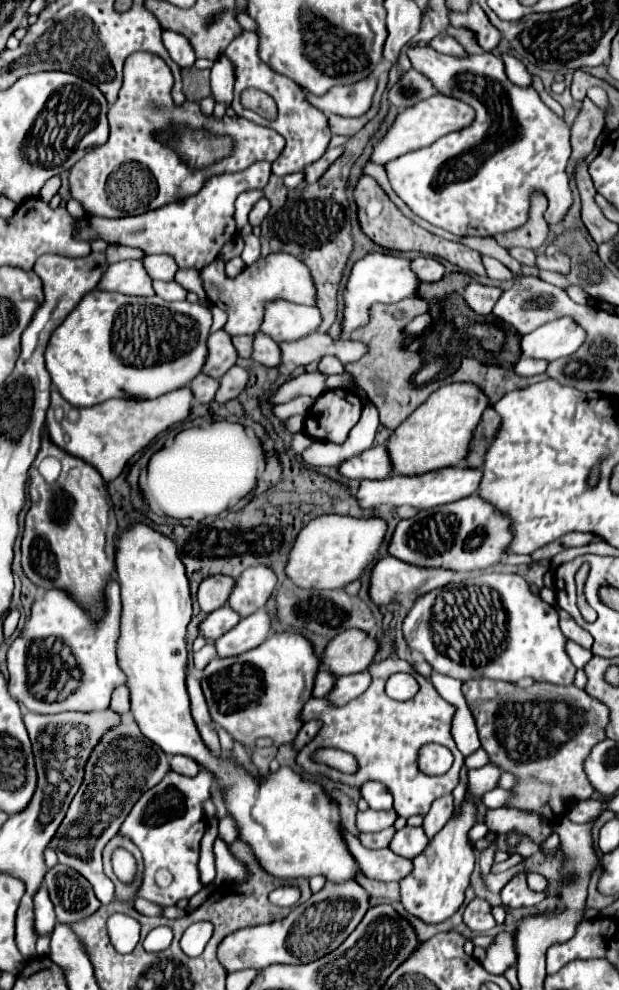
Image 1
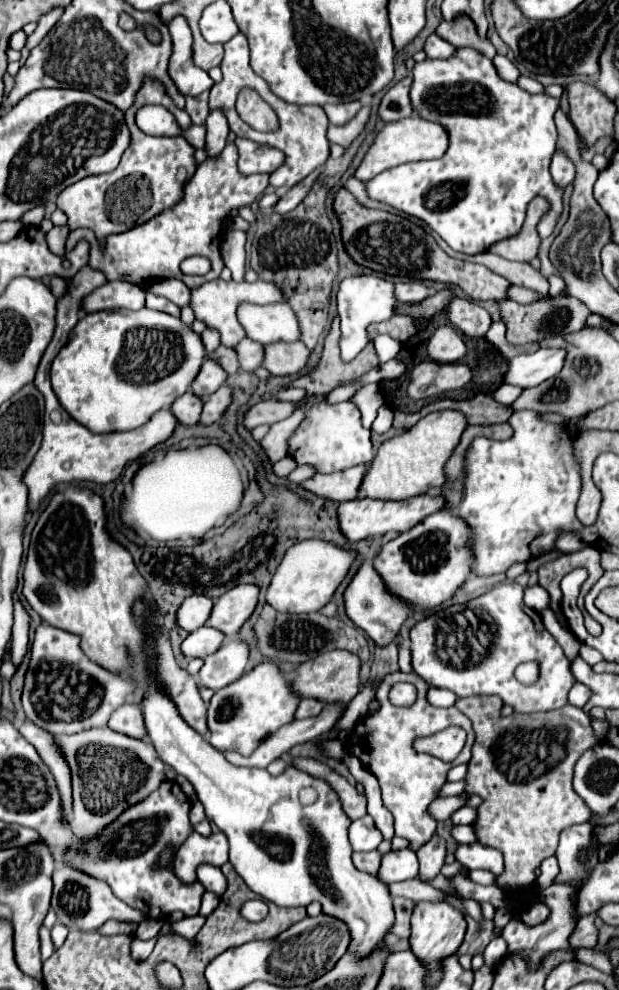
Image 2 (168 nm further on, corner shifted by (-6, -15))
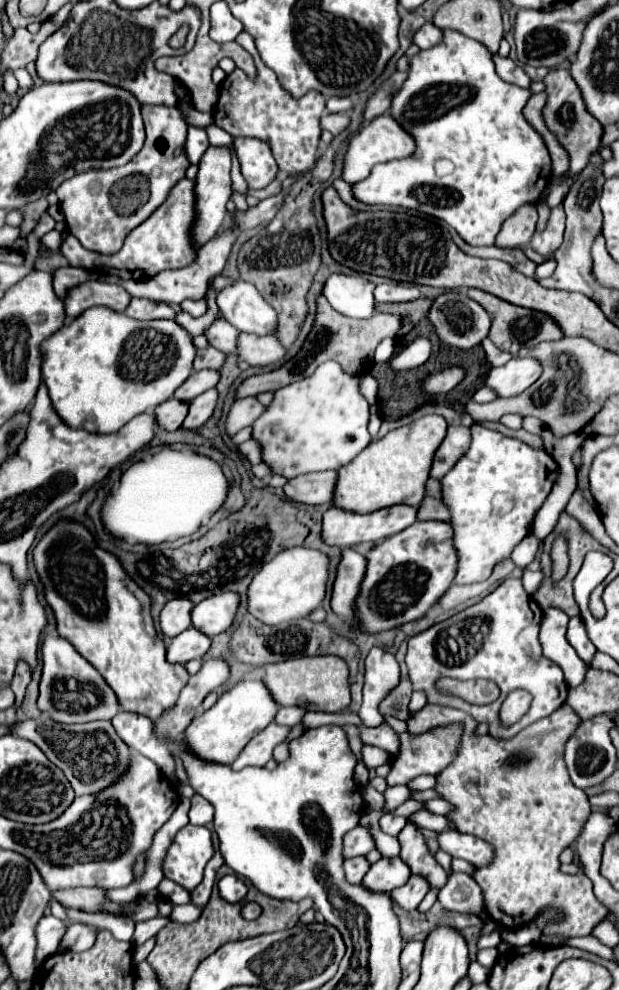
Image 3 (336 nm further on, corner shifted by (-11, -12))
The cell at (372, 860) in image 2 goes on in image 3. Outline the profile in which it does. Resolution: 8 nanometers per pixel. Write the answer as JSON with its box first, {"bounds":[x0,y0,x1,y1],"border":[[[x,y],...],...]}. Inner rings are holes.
{"bounds":[345,857,371,883],"border":[[[351,857],[351,859],[345,859],[345,875],[351,883],[361,883],[363,881],[363,875],[367,873],[367,869],[371,867],[367,857]]]}

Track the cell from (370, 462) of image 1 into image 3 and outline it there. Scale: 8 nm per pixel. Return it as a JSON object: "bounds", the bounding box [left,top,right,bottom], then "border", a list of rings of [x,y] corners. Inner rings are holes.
{"bounds":[283,471,337,505],"border":[[[335,471],[299,475],[295,479],[289,479],[283,491],[289,499],[299,503],[307,505],[331,503],[331,497],[335,497],[335,477],[337,477]]]}

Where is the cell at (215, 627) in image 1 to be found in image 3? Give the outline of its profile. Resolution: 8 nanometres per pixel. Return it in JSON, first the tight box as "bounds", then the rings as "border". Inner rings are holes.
{"bounds":[167,627,211,665],"border":[[[191,627],[177,637],[173,637],[167,645],[167,661],[185,665],[191,659],[201,659],[211,647],[211,639],[205,633],[199,633],[199,629]]]}

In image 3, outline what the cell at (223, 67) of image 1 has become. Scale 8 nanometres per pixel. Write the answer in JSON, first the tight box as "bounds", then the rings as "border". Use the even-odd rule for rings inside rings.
{"bounds":[193,147,231,247],"border":[[[209,147],[205,157],[199,161],[199,173],[195,179],[195,195],[197,195],[197,219],[193,227],[193,243],[197,247],[205,245],[225,223],[225,213],[227,213],[227,201],[231,199],[231,151],[229,147]]]}

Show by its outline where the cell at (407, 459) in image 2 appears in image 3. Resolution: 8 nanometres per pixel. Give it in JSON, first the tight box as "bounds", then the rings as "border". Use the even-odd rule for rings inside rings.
{"bounds":[333,415,447,513],"border":[[[425,415],[405,427],[389,431],[383,439],[373,441],[349,465],[337,471],[339,479],[333,503],[355,513],[371,513],[397,503],[419,505],[419,501],[423,501],[431,461],[445,435],[447,421],[441,415]]]}

